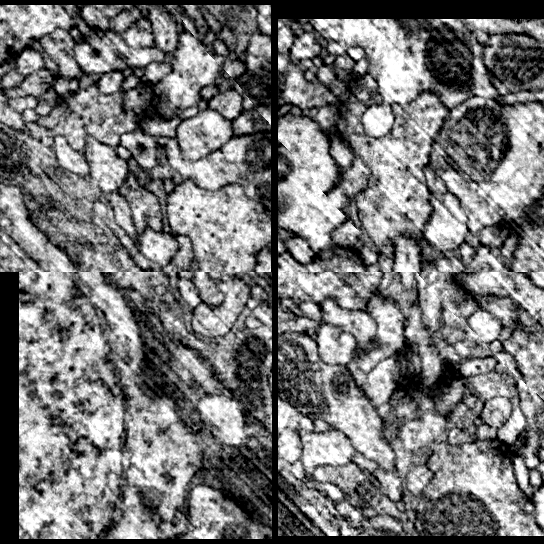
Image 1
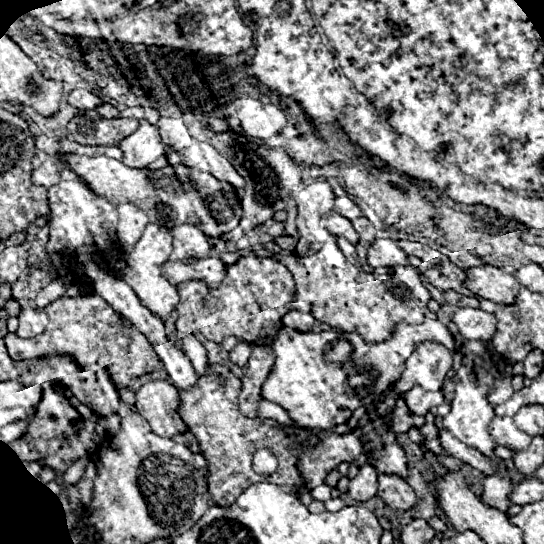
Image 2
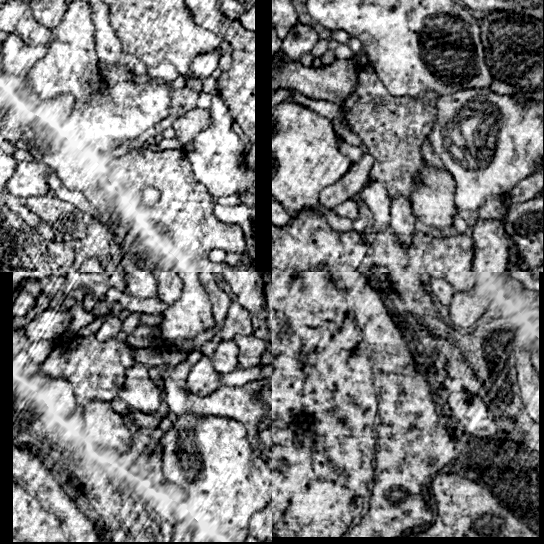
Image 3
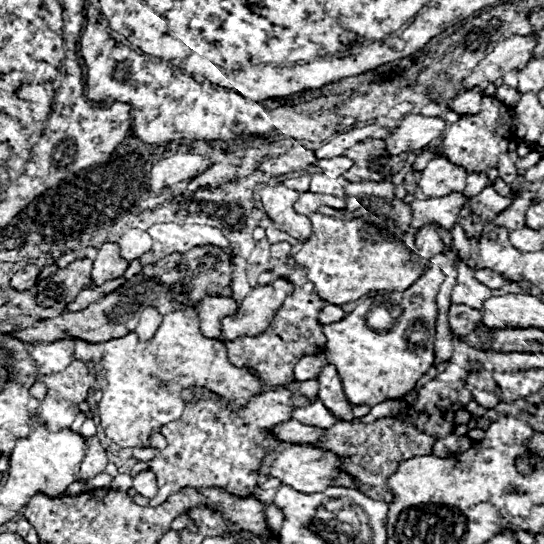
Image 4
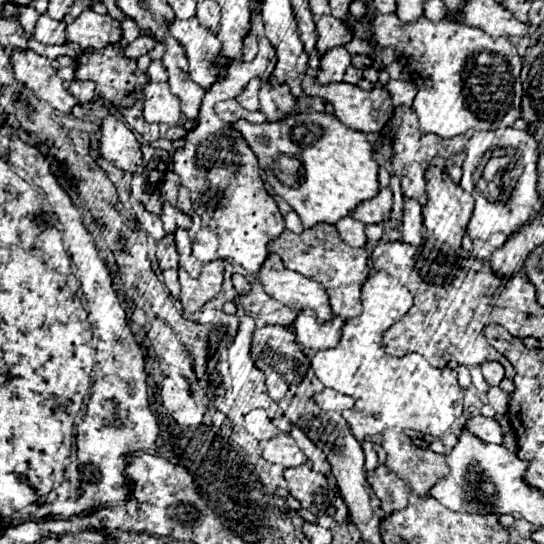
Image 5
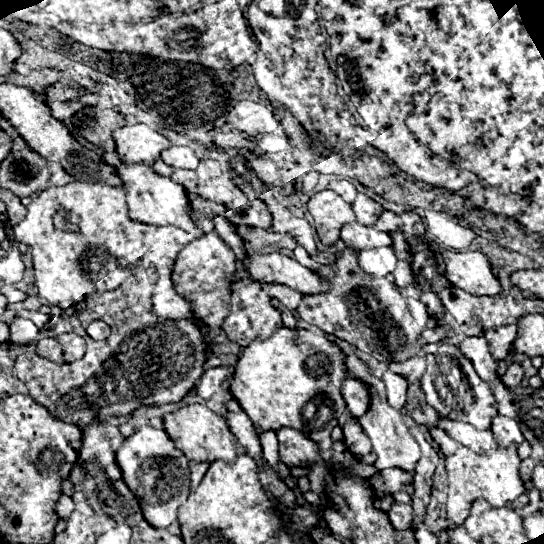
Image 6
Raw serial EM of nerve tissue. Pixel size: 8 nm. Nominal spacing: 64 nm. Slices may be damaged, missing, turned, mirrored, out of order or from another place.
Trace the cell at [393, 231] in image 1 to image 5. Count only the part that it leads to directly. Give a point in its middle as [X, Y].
[412, 152]

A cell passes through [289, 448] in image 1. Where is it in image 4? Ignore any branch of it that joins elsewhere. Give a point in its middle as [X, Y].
[136, 242]

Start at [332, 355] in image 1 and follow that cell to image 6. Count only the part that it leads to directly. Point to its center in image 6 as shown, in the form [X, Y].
[204, 268]

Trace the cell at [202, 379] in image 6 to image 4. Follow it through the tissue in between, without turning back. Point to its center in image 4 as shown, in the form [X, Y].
[329, 390]

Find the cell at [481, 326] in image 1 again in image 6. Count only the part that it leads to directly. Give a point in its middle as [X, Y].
[23, 331]

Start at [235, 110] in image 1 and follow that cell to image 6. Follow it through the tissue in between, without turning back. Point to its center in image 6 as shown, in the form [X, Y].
[395, 385]

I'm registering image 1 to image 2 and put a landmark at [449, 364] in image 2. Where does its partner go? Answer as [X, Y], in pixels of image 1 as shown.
[186, 124]

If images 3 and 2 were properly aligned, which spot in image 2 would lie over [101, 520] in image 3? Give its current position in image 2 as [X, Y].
[441, 206]

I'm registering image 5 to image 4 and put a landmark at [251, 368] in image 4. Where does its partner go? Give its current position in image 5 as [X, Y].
[359, 291]

